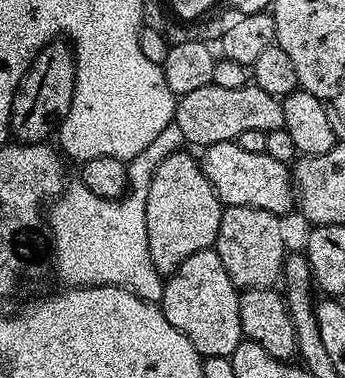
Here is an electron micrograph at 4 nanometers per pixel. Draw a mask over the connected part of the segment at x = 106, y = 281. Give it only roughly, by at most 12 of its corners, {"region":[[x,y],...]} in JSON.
{"region":[[162,128],[127,163],[123,198],[78,180],[51,203],[56,270],[72,288],[123,286],[159,304],[146,196],[184,145]]}

